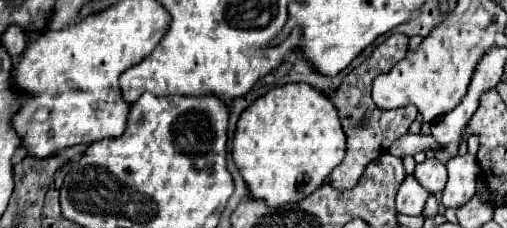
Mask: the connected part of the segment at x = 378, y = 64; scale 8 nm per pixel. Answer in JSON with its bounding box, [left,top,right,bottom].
[329,34,417,192]

